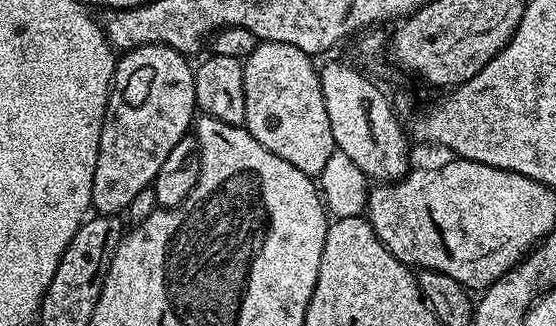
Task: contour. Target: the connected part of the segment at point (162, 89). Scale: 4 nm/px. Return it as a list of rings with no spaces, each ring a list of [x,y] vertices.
[[[145,44],[117,57],[110,101],[100,130],[96,174],[92,174],[90,203],[97,215],[125,213],[132,198],[153,185],[160,165],[176,142],[191,131],[200,104],[200,88],[190,63],[166,44]]]

